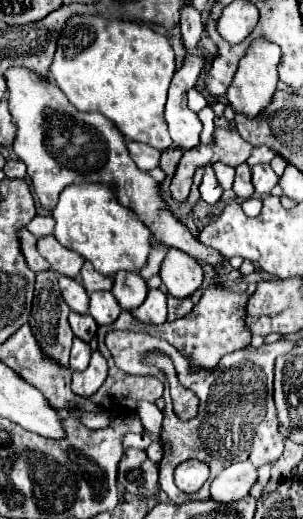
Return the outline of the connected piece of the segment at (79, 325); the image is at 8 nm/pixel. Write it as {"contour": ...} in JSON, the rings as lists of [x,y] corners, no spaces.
{"contour":[[[72,312],[70,314],[70,326],[72,326],[72,332],[84,342],[90,342],[98,330],[98,324],[94,322],[94,318],[90,318],[90,314]]]}

